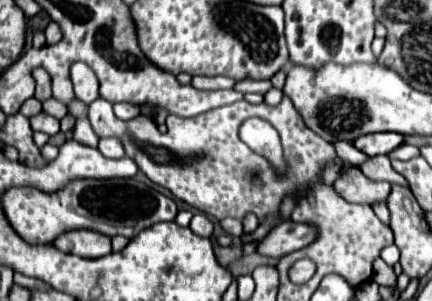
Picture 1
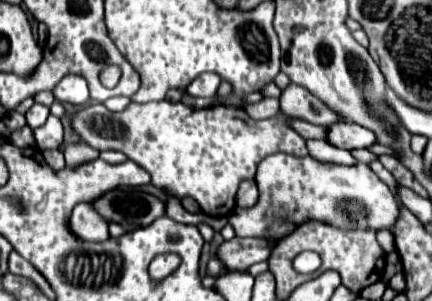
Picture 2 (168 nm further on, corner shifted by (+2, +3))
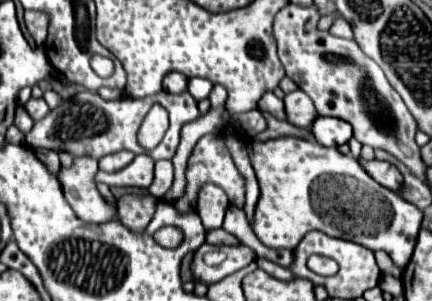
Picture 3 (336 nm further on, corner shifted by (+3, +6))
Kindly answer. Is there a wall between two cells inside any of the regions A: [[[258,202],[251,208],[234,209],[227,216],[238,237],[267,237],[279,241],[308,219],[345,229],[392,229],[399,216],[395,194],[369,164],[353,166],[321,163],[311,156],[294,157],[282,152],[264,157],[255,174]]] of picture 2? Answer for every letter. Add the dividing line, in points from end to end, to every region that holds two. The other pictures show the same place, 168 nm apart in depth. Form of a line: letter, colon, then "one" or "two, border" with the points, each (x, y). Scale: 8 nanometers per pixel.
A: one

